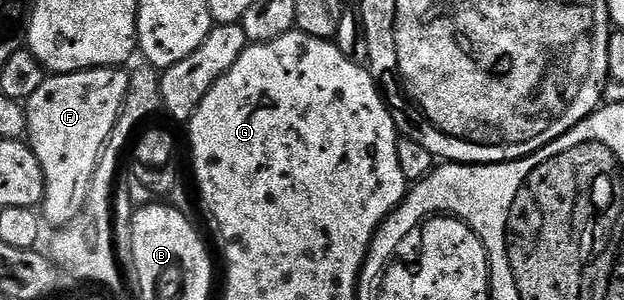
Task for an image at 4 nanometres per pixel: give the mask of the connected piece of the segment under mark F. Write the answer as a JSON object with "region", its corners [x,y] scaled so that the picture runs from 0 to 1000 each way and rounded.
{"region":[[[151,223],[144,237],[123,237],[107,250],[82,247],[71,283],[64,283],[64,297],[58,297],[58,310],[40,333],[40,460],[45,487],[58,510],[58,537],[64,537],[64,563],[71,577],[71,657],[64,680],[64,713],[79,753],[82,743],[82,760],[107,757],[135,697],[157,527],[176,463],[186,390],[192,390],[207,267],[208,237],[196,223]]]}

